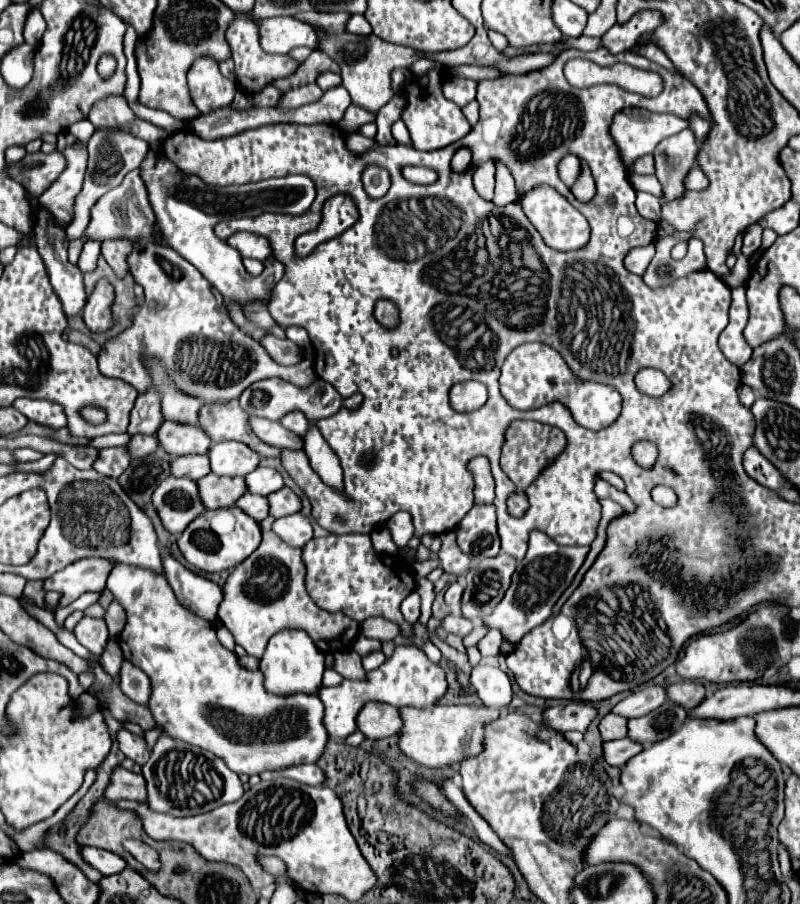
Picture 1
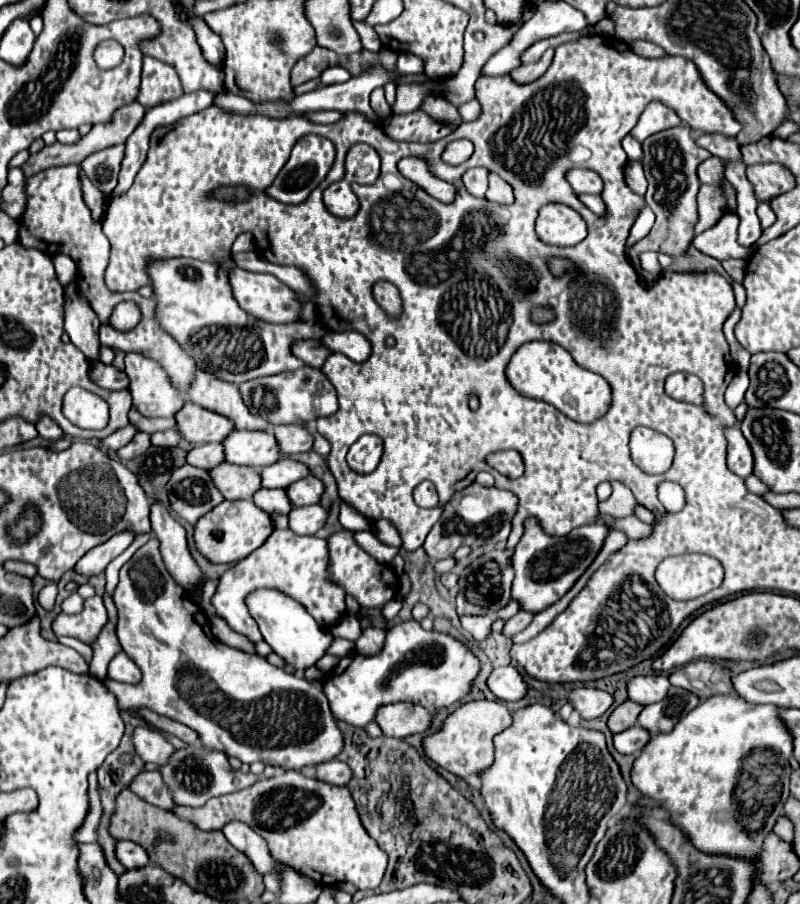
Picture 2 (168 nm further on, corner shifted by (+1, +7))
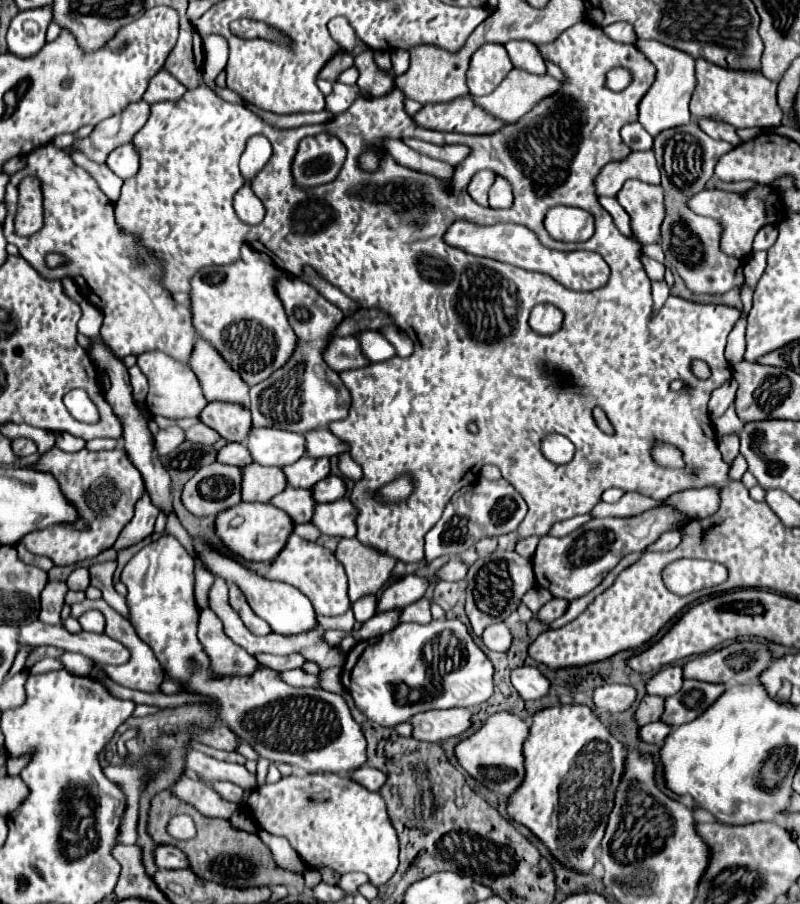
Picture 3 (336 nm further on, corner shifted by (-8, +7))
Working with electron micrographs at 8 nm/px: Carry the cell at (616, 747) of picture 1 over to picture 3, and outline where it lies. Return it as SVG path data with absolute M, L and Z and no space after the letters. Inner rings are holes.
M657 721L657 723L649 723L645 727L641 727L641 739L647 741L647 743L653 743L653 745L663 745L665 737L669 735L671 727L663 721Z

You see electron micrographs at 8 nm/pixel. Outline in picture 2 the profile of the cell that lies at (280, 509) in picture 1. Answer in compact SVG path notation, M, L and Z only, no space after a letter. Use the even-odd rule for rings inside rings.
M310 475L310 477L304 477L302 481L296 481L294 485L290 485L286 489L286 495L290 497L290 503L294 507L302 507L302 505L318 503L322 491L324 491L324 485L316 477Z

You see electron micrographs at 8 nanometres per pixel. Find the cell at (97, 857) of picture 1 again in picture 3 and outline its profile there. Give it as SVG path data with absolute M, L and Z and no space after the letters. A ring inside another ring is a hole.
M159 845L155 849L155 861L159 869L187 869L189 867L187 855L179 851L179 847L173 847L173 845Z

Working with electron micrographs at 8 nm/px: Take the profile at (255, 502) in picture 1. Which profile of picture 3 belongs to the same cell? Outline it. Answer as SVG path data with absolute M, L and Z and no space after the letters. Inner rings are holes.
M287 487L283 493L275 495L271 503L283 511L295 521L295 523L309 523L315 509L315 499L311 489L291 489Z

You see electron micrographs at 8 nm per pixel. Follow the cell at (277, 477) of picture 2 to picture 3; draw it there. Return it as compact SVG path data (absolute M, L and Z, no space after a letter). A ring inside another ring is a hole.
M307 455L283 469L289 485L291 487L303 487L303 489L311 489L317 481L327 477L329 471L331 469L329 469L327 457L315 459L315 457L307 457Z

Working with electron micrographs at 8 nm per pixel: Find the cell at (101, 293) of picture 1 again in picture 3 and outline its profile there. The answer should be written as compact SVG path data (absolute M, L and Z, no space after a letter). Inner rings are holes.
M49 143L33 149L25 161L27 165L21 171L9 175L5 189L5 239L17 245L21 257L27 259L45 279L71 277L79 285L81 295L103 311L105 321L101 327L101 341L107 343L107 349L113 349L111 353L115 353L115 357L123 359L127 355L141 355L157 349L187 363L197 333L191 325L189 307L175 303L171 291L163 285L161 261L147 247L143 247L139 237L117 225L113 203L105 197L105 193L101 193L95 179L83 167L75 165L63 149ZM27 175L39 177L43 183L45 225L31 237L19 237L13 233L13 215L17 185ZM47 253L61 253L69 259L69 263L57 269L47 269Z

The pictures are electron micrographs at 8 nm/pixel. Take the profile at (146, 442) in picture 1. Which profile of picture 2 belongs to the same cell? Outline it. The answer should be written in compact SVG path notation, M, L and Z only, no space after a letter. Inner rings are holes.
M166 429L166 431L156 431L150 435L152 445L164 445L164 447L174 447L182 441L180 433L176 429Z

